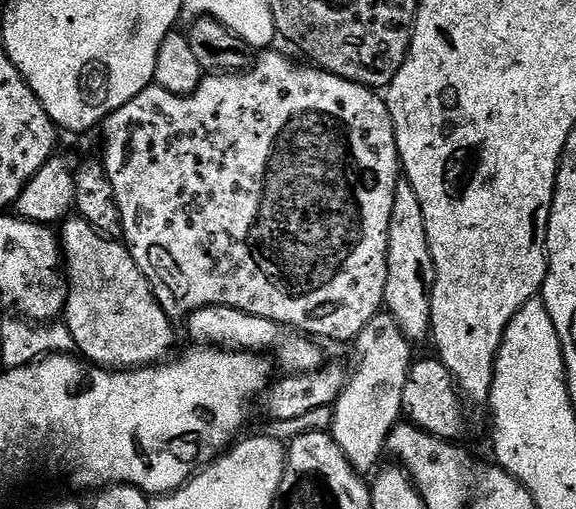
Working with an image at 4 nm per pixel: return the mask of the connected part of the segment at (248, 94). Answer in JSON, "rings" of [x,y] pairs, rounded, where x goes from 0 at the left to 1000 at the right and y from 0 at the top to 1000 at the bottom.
{"rings":[[[455,100],[448,118],[444,112],[434,132],[417,141],[358,147],[328,189],[297,185],[271,169],[255,171],[234,185],[220,208],[207,208],[207,216],[179,238],[179,320],[193,365],[200,365],[200,397],[207,397],[207,428],[214,428],[214,477],[227,507],[234,507],[234,523],[248,530],[276,601],[283,601],[302,633],[319,631],[354,605],[406,605],[476,629],[479,637],[538,664],[613,672],[630,640],[663,611],[668,595],[679,413],[686,405],[689,358],[700,346],[679,224],[667,194],[649,175],[561,141],[549,130],[514,126],[491,104],[474,100]]]}

